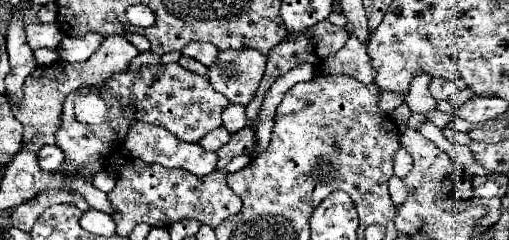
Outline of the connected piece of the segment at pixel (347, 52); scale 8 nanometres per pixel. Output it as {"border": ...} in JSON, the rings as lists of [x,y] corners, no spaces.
{"border":[[[351,36],[335,56],[331,54],[321,62],[321,72],[337,76],[345,74],[363,84],[373,82],[373,68],[371,68],[371,58],[367,56],[367,46],[359,42],[355,36]]]}

